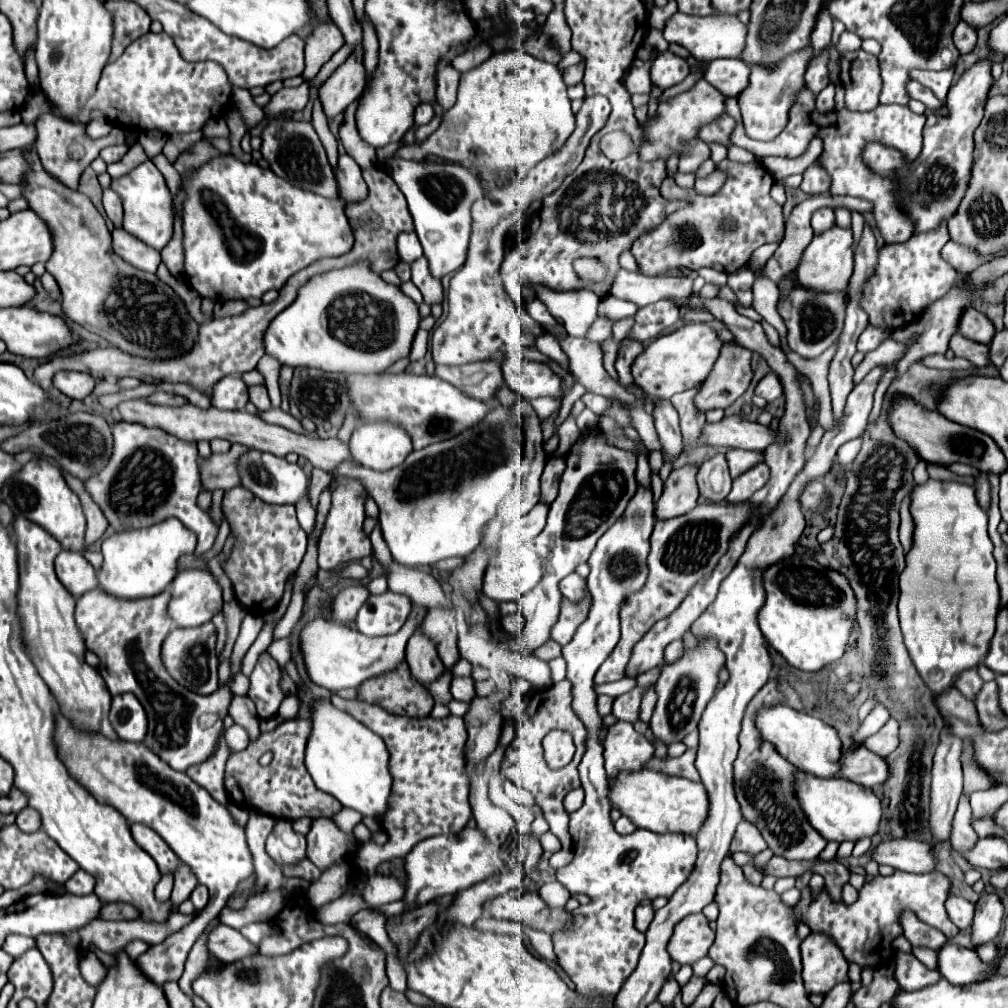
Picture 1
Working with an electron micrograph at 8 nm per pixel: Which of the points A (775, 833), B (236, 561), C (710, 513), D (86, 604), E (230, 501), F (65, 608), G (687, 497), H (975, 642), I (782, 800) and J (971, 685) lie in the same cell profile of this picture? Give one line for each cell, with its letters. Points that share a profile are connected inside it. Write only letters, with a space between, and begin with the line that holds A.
A I
B E
C
D
F
G
H
J

